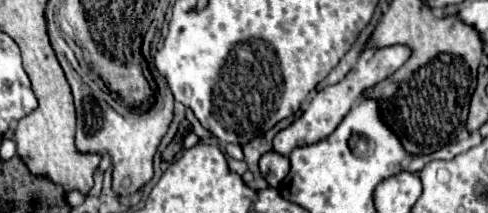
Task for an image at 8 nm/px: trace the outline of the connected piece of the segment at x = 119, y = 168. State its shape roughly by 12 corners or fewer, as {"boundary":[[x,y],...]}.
{"boundary":[[68,70],[76,148],[110,154],[112,188],[132,194],[152,178],[152,158],[172,122],[174,98],[120,116]]}

